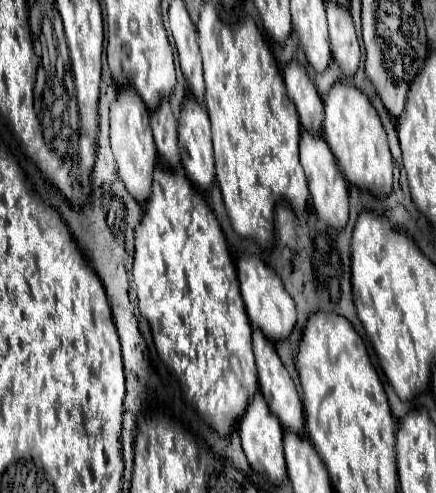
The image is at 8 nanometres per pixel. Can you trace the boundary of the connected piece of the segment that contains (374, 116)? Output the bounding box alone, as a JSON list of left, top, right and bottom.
[323,82,393,196]

